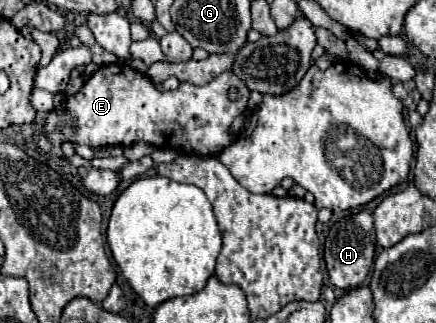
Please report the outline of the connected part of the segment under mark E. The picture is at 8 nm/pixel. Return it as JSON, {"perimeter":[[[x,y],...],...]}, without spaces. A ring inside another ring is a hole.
{"perimeter":[[[114,63],[114,65],[102,65],[98,67],[90,79],[84,81],[82,89],[76,95],[70,95],[60,111],[50,111],[46,121],[44,121],[44,133],[48,141],[56,147],[62,147],[62,143],[78,143],[78,145],[88,145],[88,147],[112,147],[112,145],[122,145],[130,147],[138,141],[152,143],[158,149],[172,149],[184,155],[218,155],[224,147],[230,145],[230,123],[236,115],[242,115],[248,103],[250,91],[246,85],[234,75],[234,73],[222,73],[208,85],[192,85],[192,83],[180,83],[178,89],[174,91],[158,91],[158,87],[140,71],[132,69],[130,65],[124,63]],[[236,87],[240,97],[232,101],[228,97],[230,89]]]}

